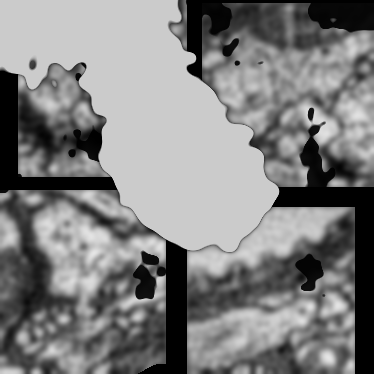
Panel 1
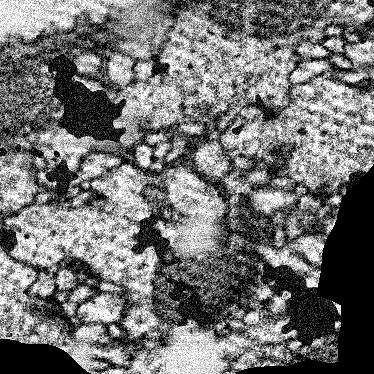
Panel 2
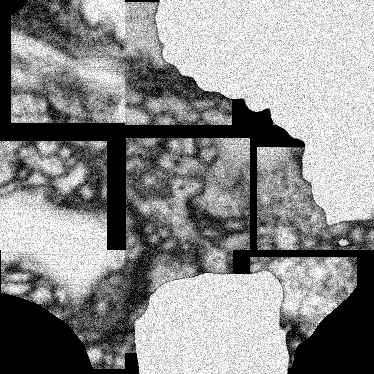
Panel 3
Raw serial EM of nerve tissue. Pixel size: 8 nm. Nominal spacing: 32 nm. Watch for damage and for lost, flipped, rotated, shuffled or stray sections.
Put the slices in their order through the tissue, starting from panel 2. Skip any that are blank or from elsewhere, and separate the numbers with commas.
2, 3, 1

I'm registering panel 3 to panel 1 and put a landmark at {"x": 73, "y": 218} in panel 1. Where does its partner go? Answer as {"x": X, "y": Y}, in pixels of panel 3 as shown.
{"x": 187, "y": 272}

